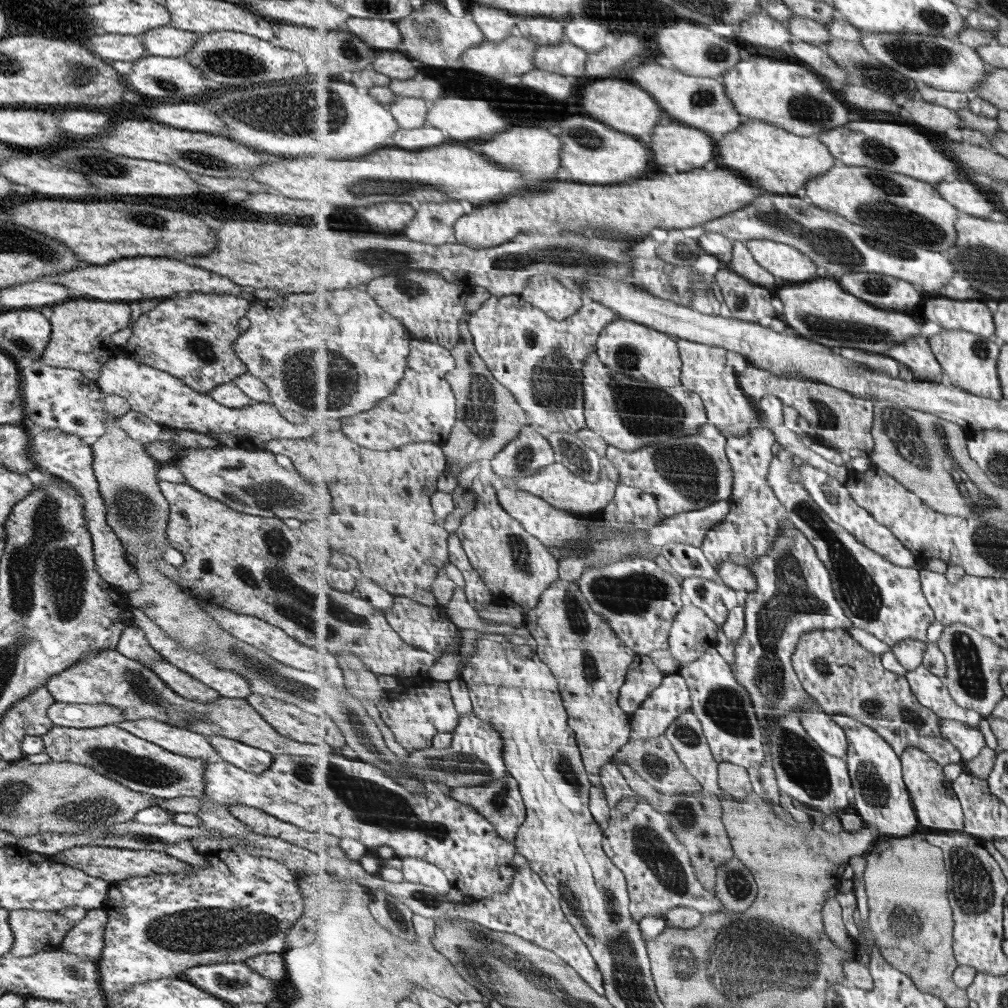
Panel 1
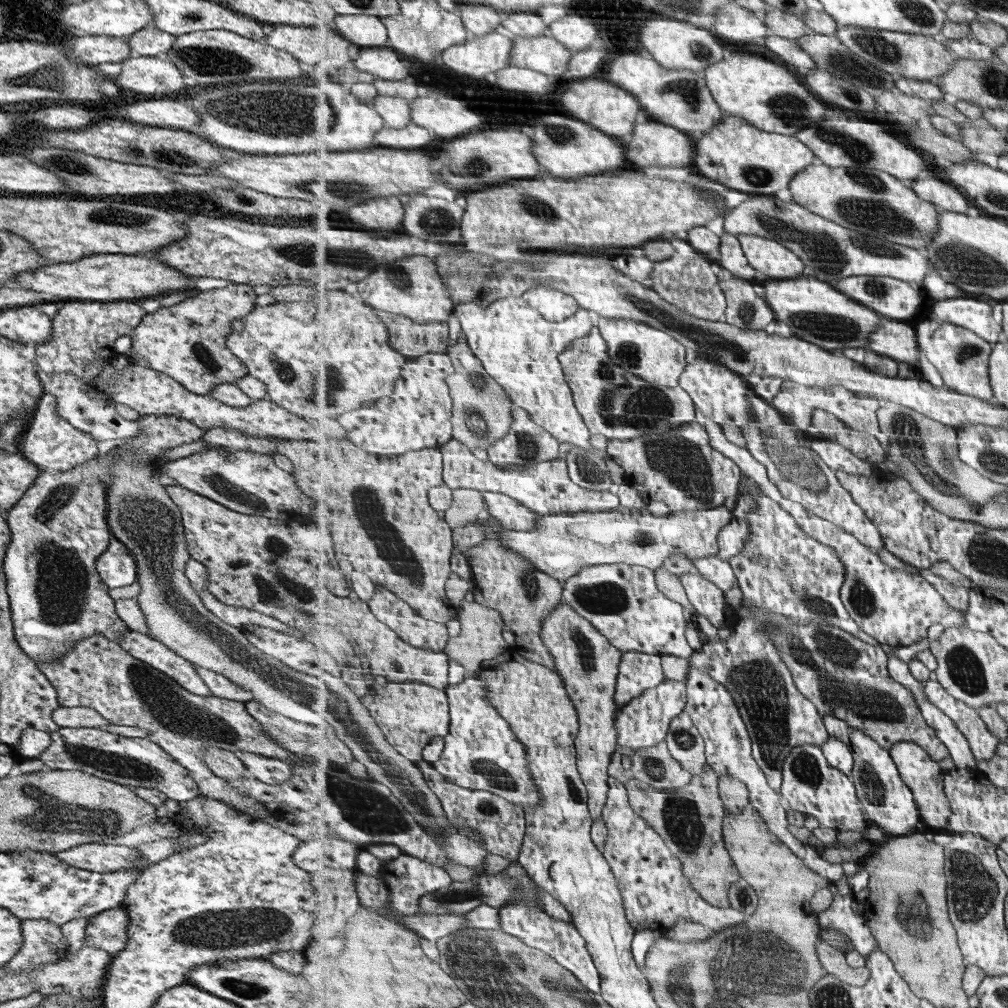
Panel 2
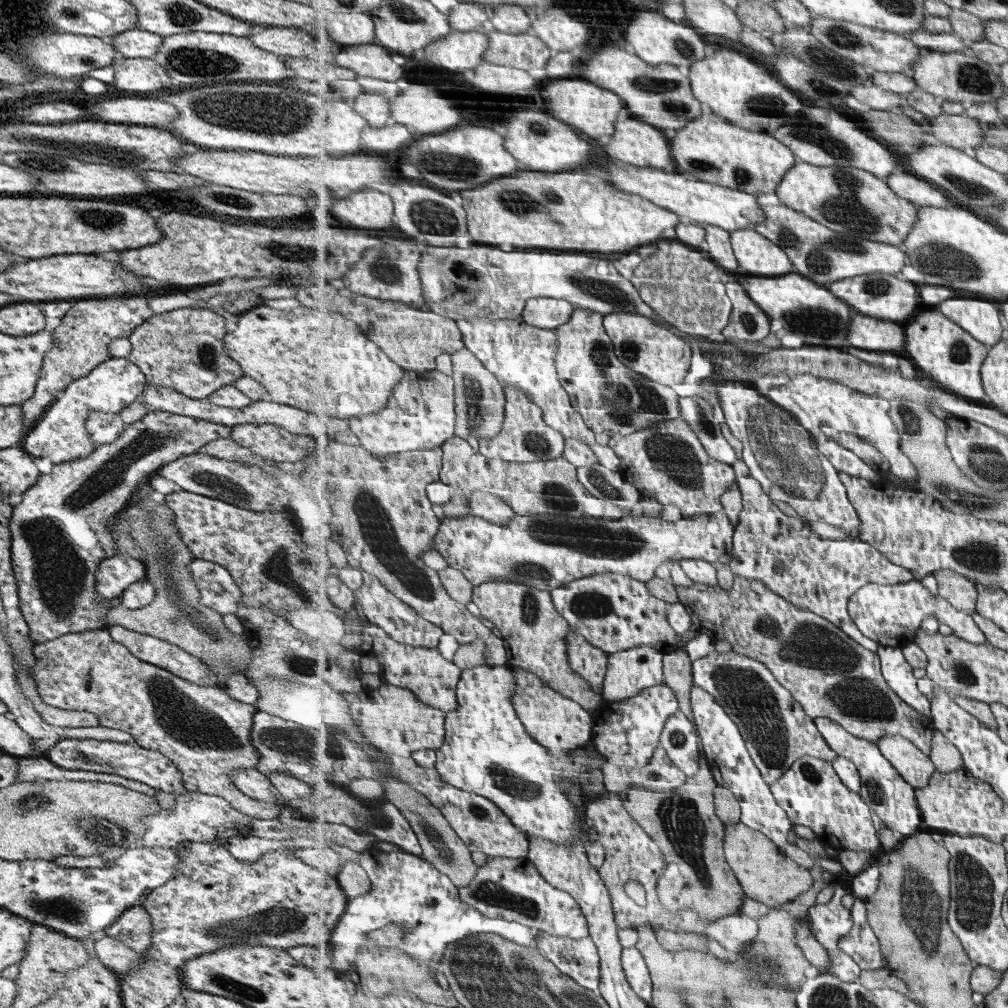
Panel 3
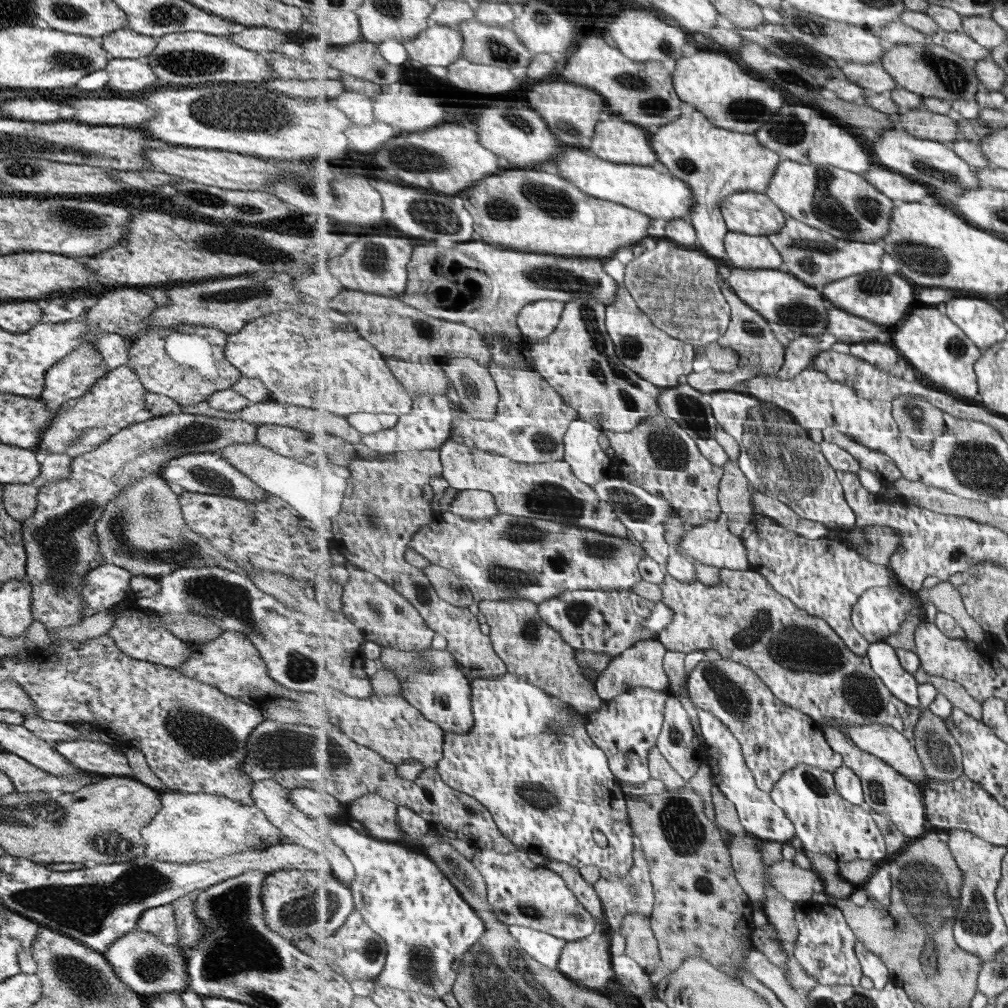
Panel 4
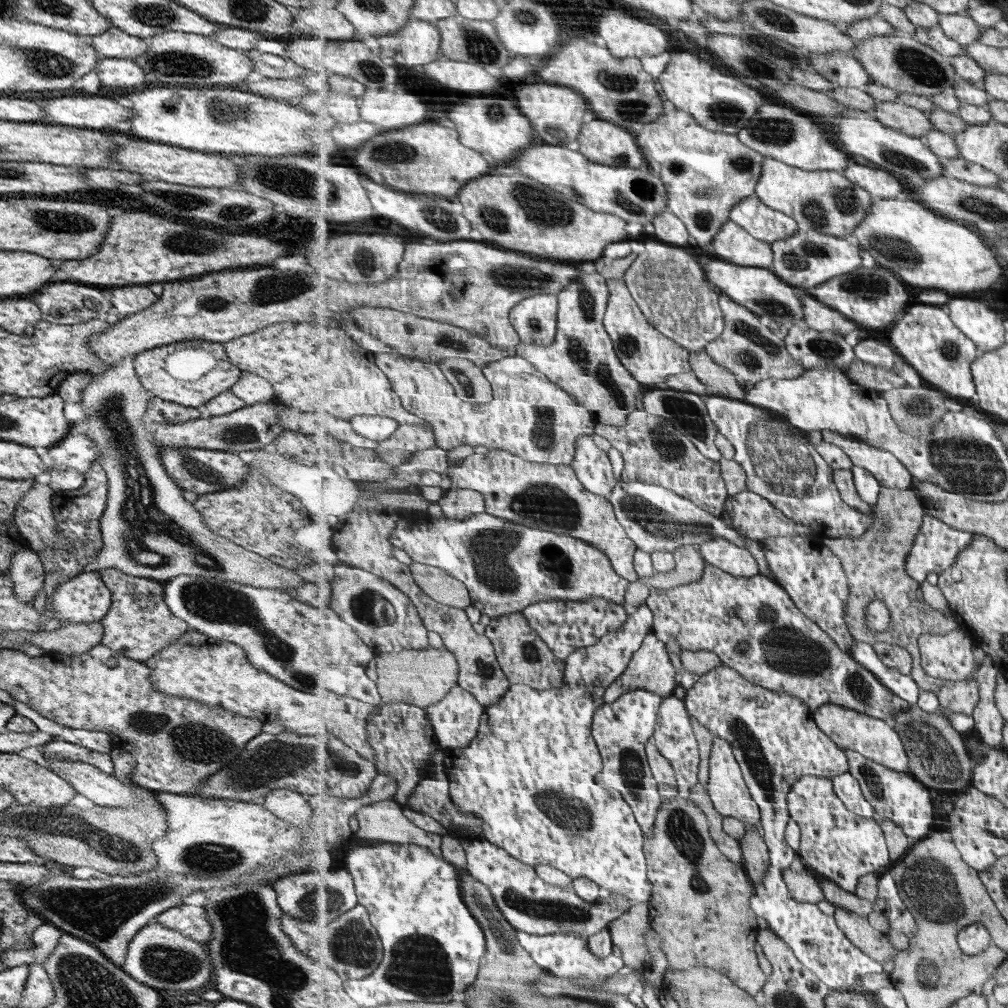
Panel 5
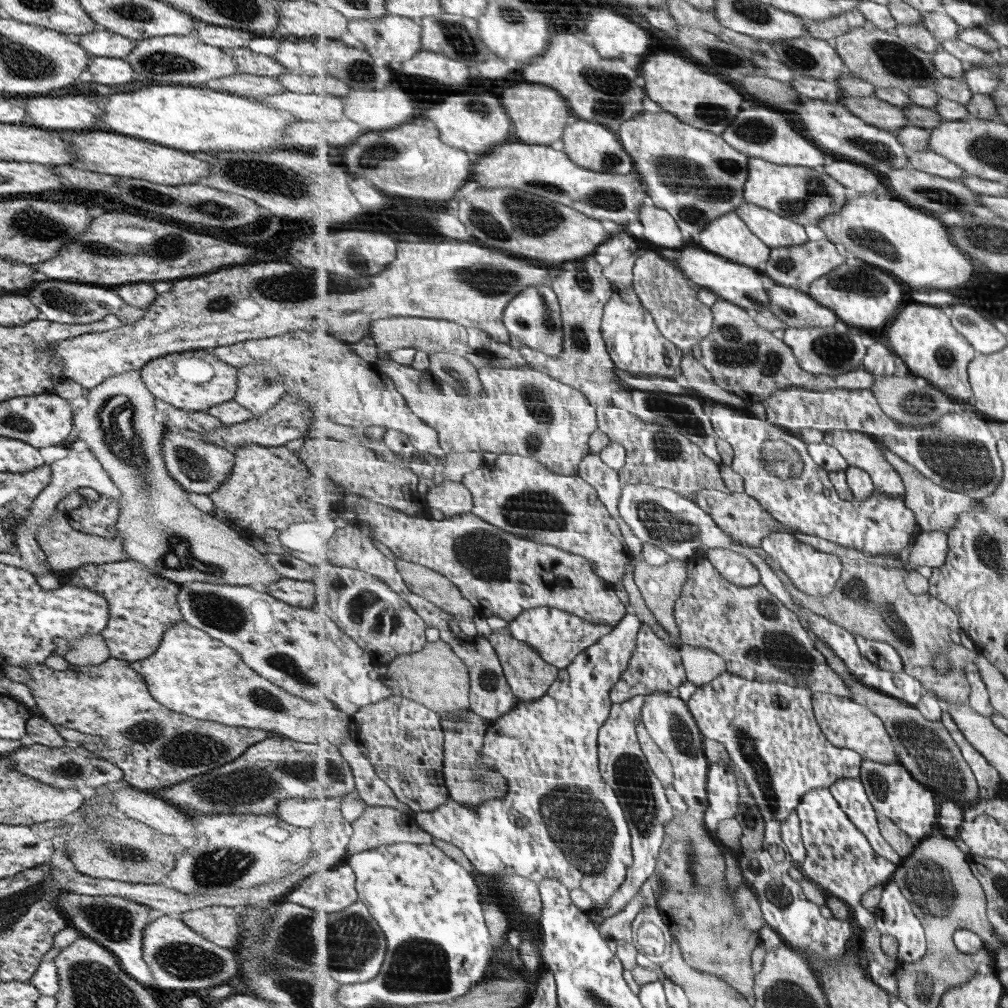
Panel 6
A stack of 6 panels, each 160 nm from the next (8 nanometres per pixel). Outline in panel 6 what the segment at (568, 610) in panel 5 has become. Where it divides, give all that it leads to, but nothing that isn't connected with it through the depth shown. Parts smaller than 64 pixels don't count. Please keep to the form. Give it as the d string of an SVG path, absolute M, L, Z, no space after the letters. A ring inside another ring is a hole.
M537 607L523 611L515 620L508 623L517 640L529 643L549 664L561 670L567 668L576 656L600 642L614 628L605 623L589 622L579 615L555 607Z

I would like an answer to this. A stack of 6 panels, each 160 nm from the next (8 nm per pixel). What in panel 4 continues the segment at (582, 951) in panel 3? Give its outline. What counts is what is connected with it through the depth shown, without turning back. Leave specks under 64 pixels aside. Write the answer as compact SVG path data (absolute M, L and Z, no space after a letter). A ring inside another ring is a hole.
M597 930L591 936L565 944L558 959L559 971L571 981L604 988L609 981L617 981L611 957L611 936Z

